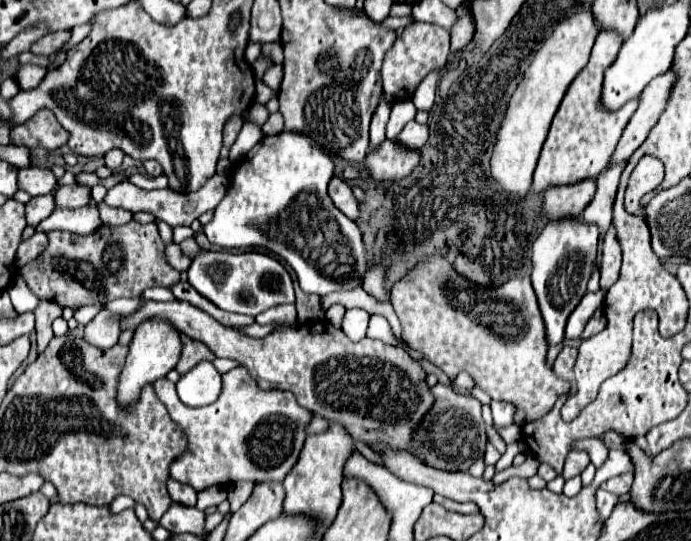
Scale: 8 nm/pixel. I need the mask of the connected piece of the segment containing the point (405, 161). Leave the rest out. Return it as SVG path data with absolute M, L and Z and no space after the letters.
M384 140L376 150L372 150L366 160L364 168L372 180L400 180L406 178L420 162L420 150L406 148L396 140Z

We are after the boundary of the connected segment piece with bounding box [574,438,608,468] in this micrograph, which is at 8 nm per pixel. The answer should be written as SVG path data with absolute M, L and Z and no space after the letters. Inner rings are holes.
M584 438L584 440L576 440L574 442L574 450L586 450L592 458L592 464L596 468L600 468L606 460L608 460L608 448L604 446L602 440L596 438Z

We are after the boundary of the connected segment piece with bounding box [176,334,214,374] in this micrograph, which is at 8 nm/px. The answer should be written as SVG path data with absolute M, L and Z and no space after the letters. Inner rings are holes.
M180 334L180 342L182 342L182 354L180 354L180 360L176 364L178 374L188 372L200 360L214 360L214 352L210 352L210 348L206 344L202 344L186 334Z

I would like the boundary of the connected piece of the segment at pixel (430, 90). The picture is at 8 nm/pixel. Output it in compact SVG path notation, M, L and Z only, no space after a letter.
M432 72L420 82L420 88L414 92L412 102L418 110L430 110L434 104L434 94L436 94L436 84L440 80L440 72Z

